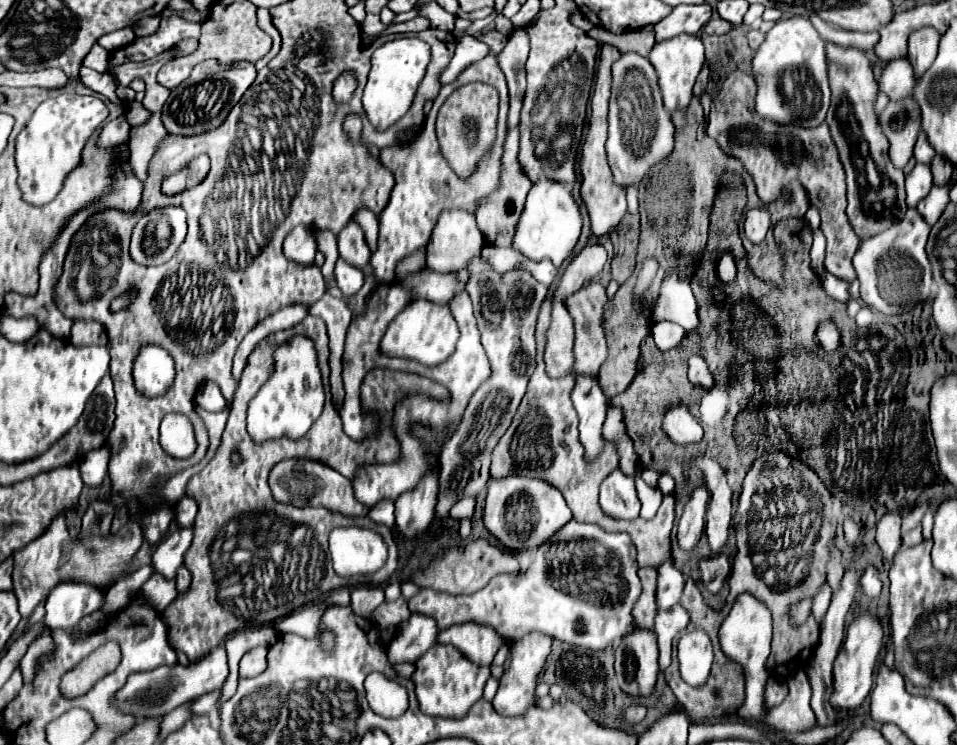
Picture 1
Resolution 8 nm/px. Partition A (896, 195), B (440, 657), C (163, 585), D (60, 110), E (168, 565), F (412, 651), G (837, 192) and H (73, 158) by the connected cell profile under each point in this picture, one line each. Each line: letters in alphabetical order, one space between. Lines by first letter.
A
B
C
D H
E
F
G

